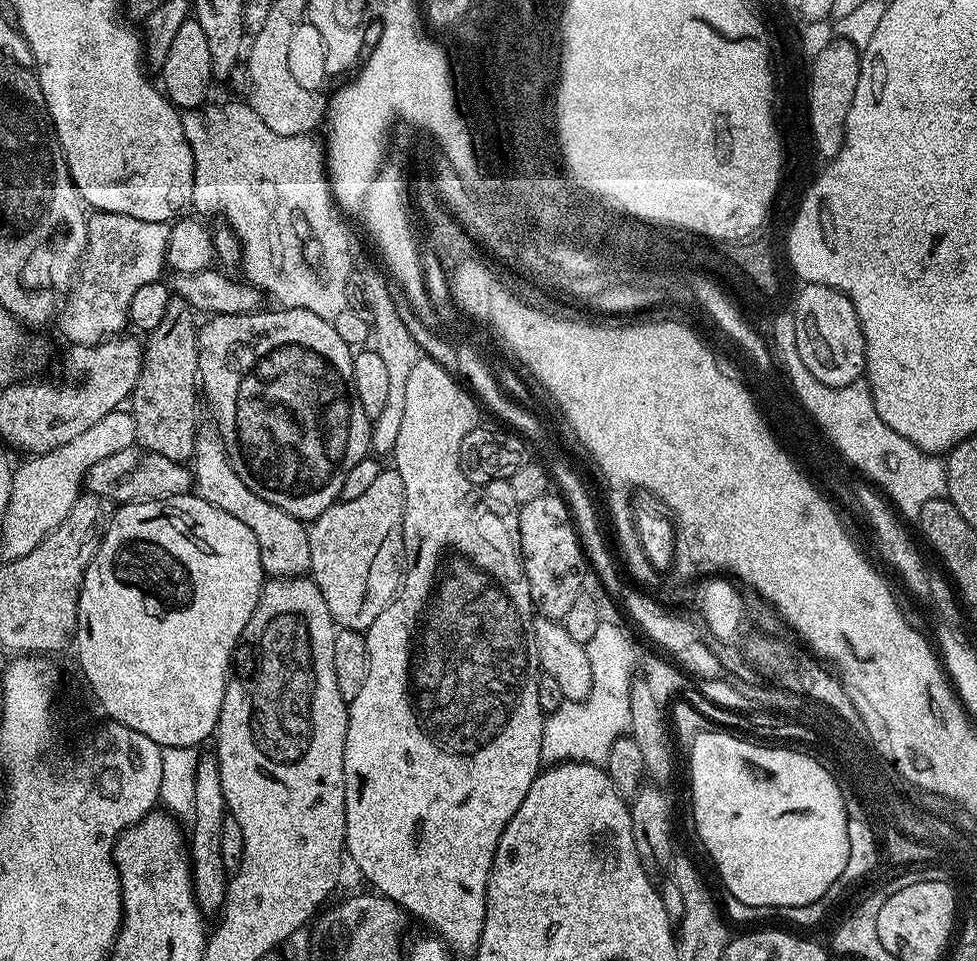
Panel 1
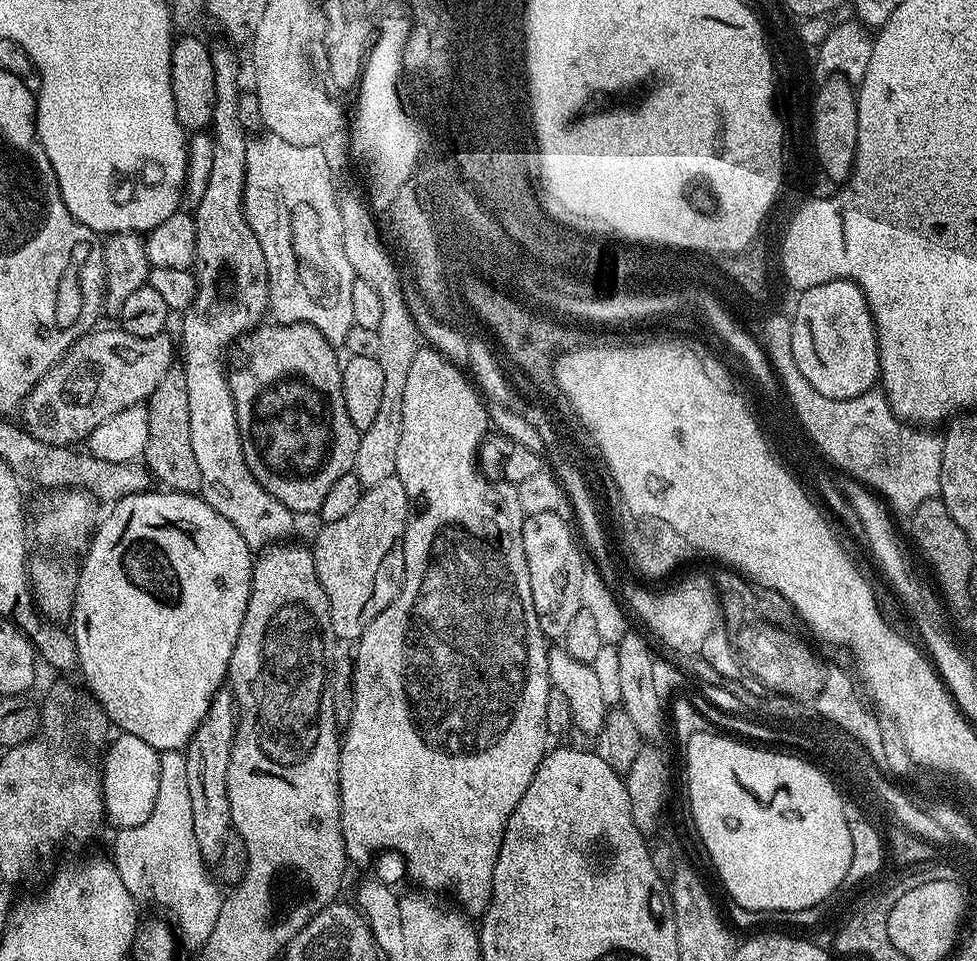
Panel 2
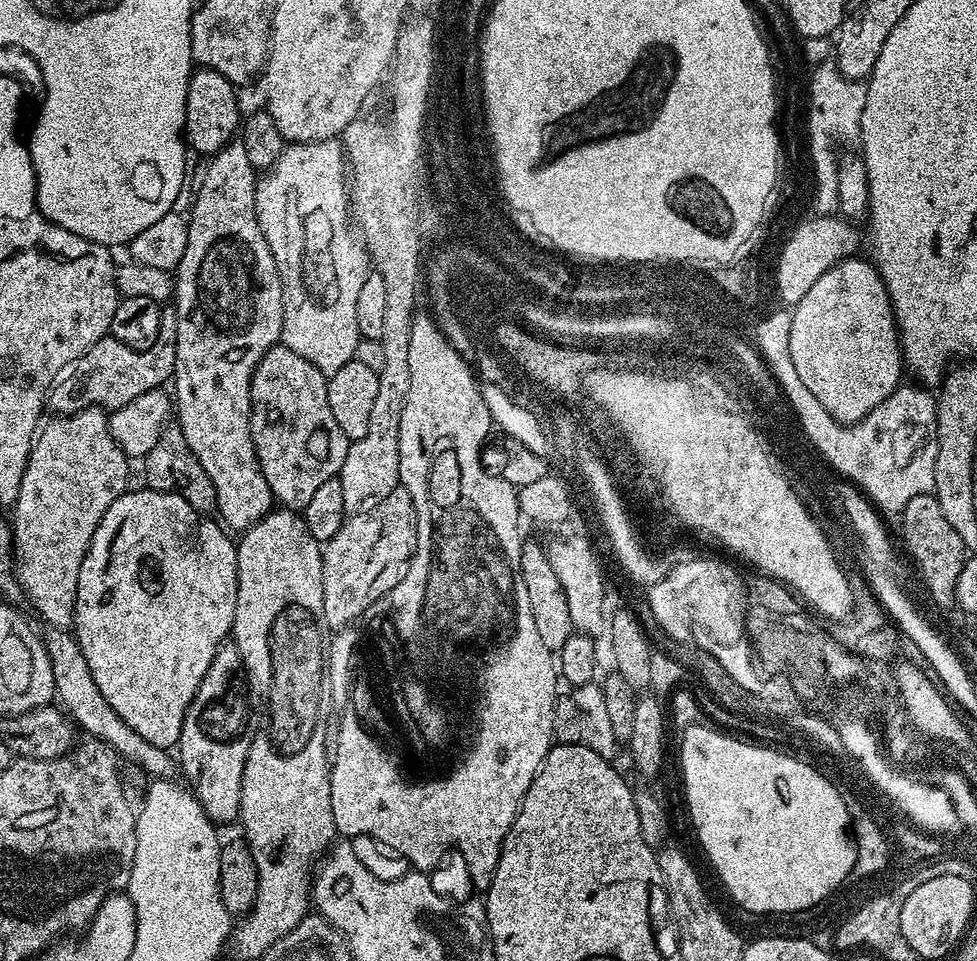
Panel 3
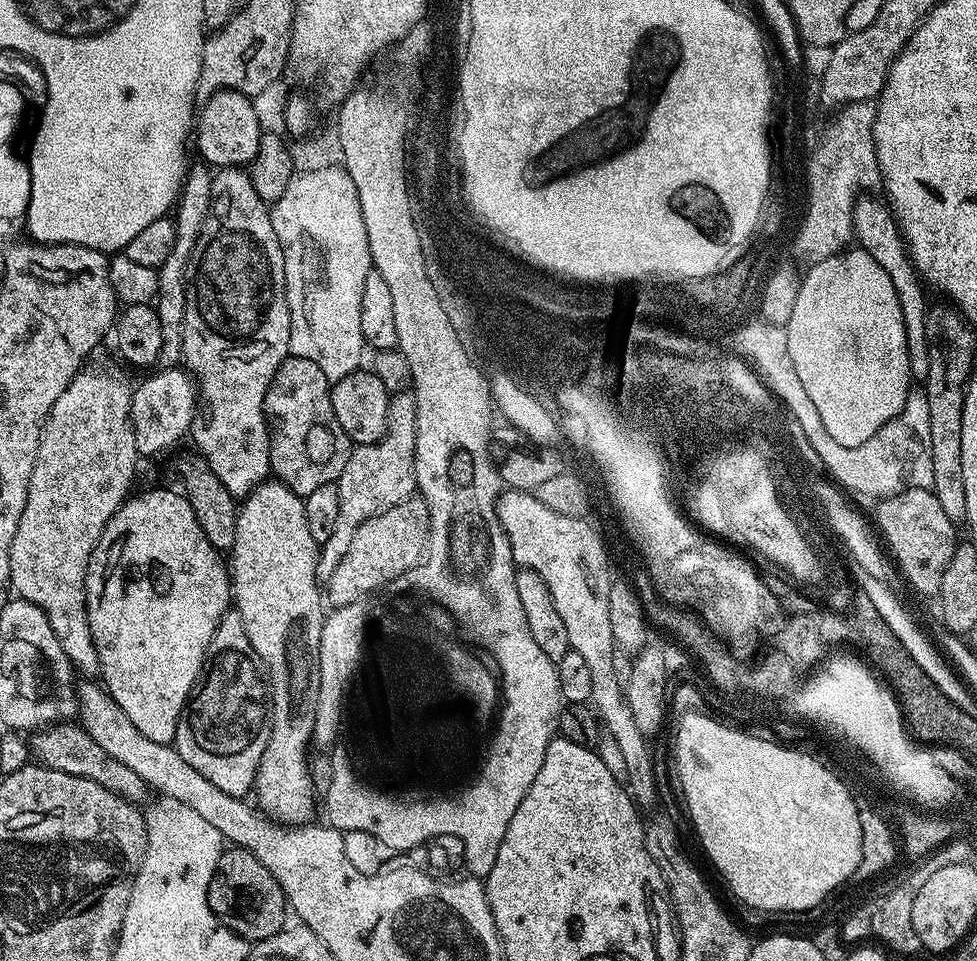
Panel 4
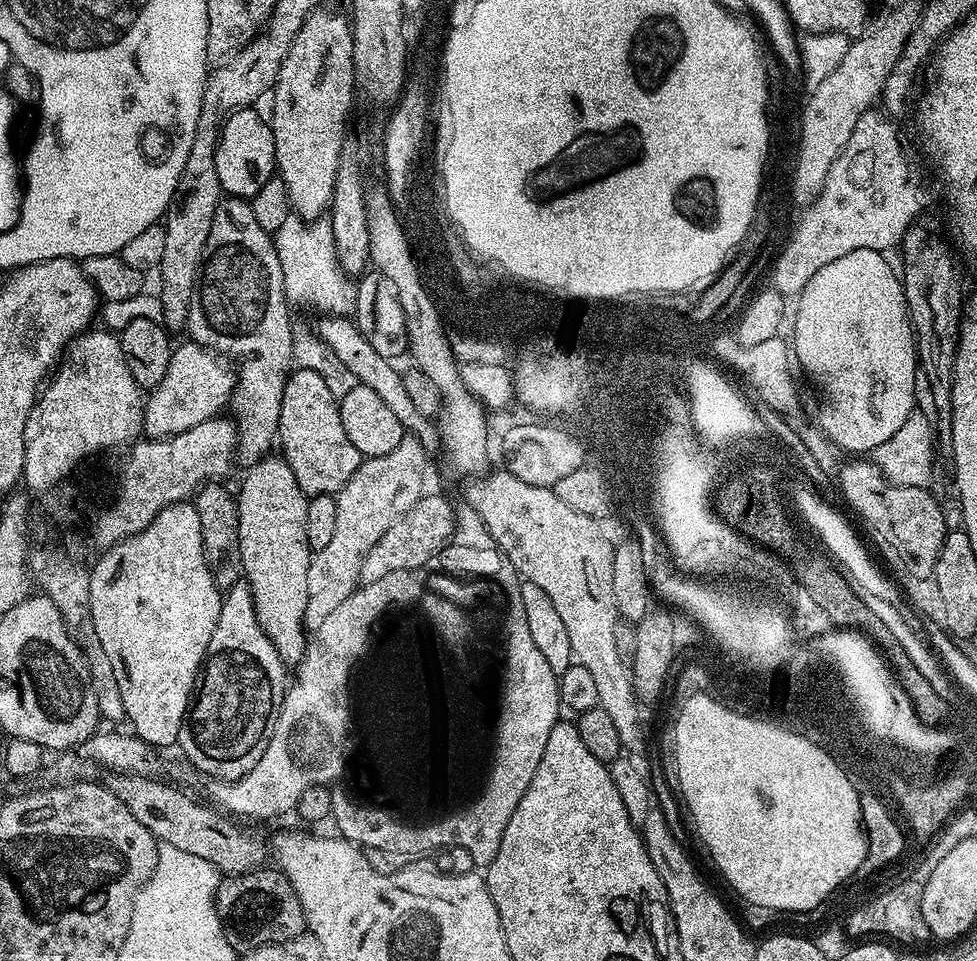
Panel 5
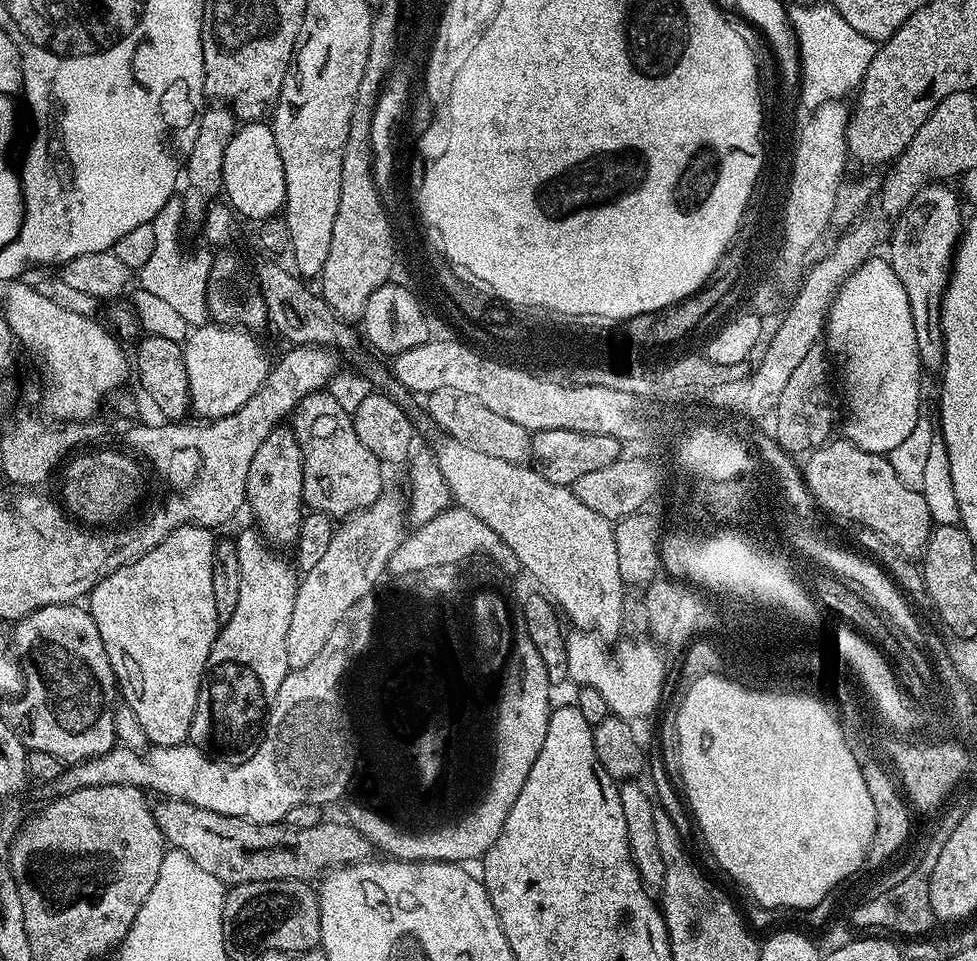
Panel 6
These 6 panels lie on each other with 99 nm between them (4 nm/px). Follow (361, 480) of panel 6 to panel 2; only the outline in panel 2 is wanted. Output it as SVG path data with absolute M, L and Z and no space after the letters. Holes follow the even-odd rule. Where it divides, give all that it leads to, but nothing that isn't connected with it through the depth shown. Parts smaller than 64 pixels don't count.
M261 323L259 328L252 329L247 336L243 337L235 349L236 357L234 357L234 352L230 360L228 385L230 394L234 398L234 410L242 438L242 454L246 458L246 466L250 466L250 474L254 474L254 478L258 478L260 485L270 494L274 494L274 498L278 498L278 502L282 502L282 506L286 506L294 514L301 514L300 512L316 514L319 513L326 493L330 491L330 486L334 486L334 482L338 482L338 478L342 478L342 474L355 469L361 432L354 426L354 422L350 422L350 414L346 414L346 398L342 398L342 374L340 373L342 360L341 357L336 357L337 349L334 345L318 329L309 324L268 323Z

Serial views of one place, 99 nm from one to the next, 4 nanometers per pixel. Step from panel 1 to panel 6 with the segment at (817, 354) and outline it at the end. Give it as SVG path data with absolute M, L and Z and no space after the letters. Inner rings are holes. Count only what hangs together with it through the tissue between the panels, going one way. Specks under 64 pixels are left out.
M868 259L864 264L853 269L850 275L845 278L844 283L839 286L828 310L827 340L827 351L834 357L835 367L836 364L840 367L840 376L844 379L845 390L848 391L848 412L852 417L848 420L847 439L867 452L879 452L881 454L892 452L894 446L899 446L908 437L910 430L914 430L914 426L922 414L922 408L920 408L920 375L922 375L922 369L920 367L920 355L918 354L918 342L914 342L914 318L910 318L910 298L906 298L906 290L902 290L902 282L898 282L898 274L894 274L894 270L888 264L887 259Z

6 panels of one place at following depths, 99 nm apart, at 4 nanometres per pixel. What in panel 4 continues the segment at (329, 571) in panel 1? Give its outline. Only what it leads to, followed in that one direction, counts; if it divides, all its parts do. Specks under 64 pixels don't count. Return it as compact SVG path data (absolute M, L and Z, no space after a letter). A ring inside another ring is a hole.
M413 494L398 506L362 522L350 542L350 548L346 550L346 554L342 554L338 570L334 570L334 574L326 582L327 603L332 606L351 604L419 564L424 558L424 547L429 542L429 526L428 507L418 494Z

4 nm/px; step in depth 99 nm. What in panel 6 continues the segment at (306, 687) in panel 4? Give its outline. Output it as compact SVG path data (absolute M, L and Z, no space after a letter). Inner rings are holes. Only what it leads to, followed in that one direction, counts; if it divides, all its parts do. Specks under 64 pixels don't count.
M281 426L266 434L266 442L258 446L250 461L250 474L246 474L247 511L252 511L255 527L269 545L295 545L300 523L306 512L304 491L302 490L302 474L304 473L304 455L300 452L298 438L290 426Z

